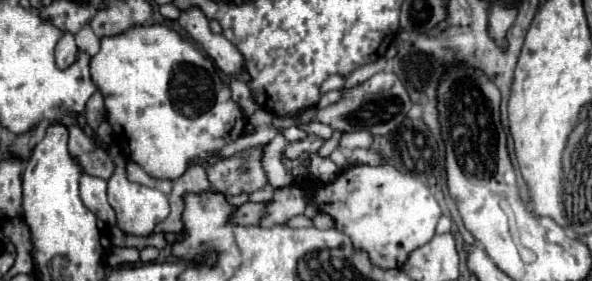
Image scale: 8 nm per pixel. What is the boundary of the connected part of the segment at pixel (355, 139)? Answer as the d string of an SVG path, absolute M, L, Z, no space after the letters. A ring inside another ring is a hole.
M352 131L352 133L344 133L342 135L338 147L340 149L356 149L356 147L370 149L372 141L374 141L374 137L368 131Z

